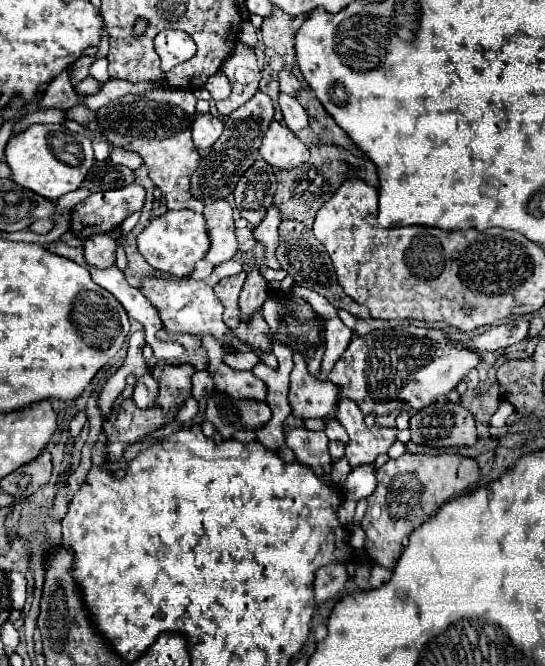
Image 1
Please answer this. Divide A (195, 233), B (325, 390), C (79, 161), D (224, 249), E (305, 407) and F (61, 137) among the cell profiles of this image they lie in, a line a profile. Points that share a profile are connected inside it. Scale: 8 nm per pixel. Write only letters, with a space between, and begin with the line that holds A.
A
B E
C F
D

